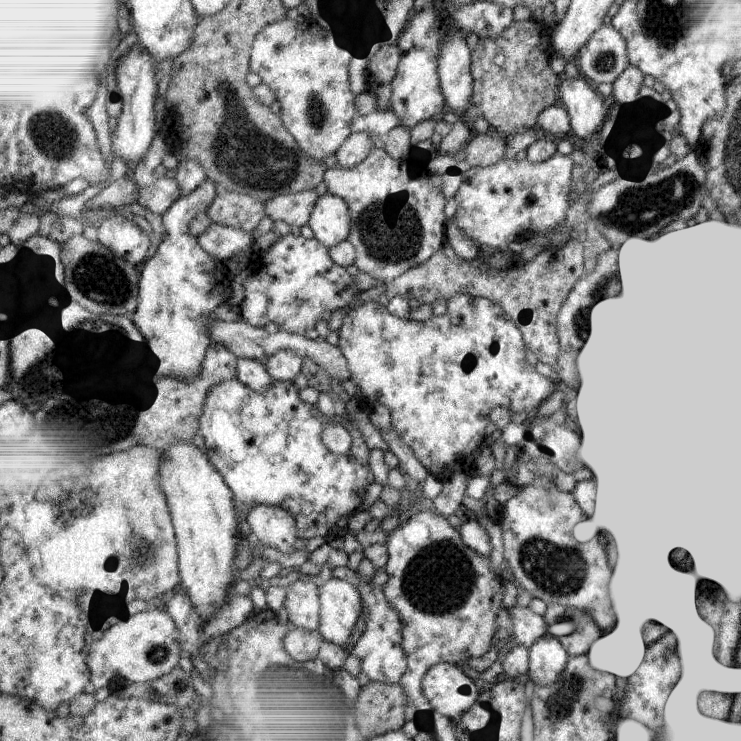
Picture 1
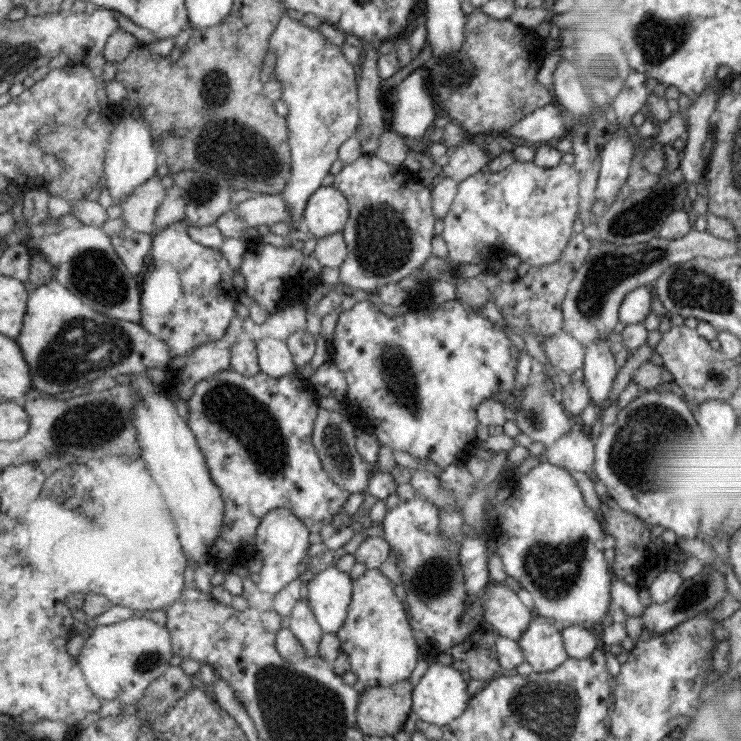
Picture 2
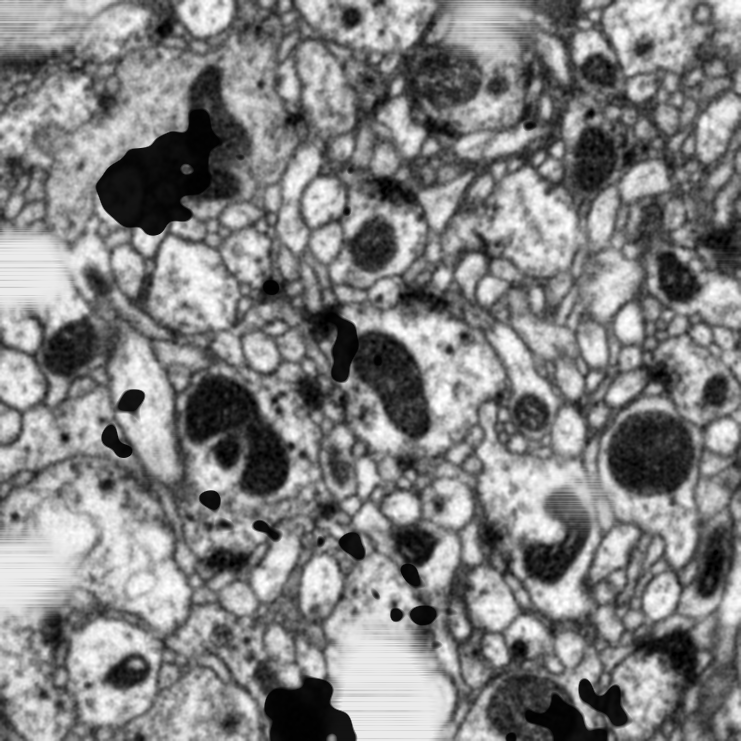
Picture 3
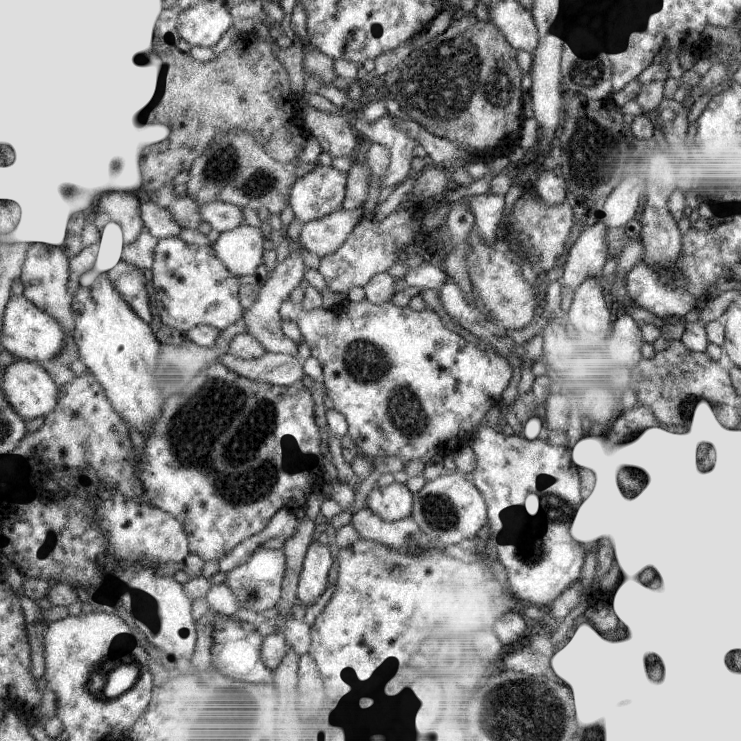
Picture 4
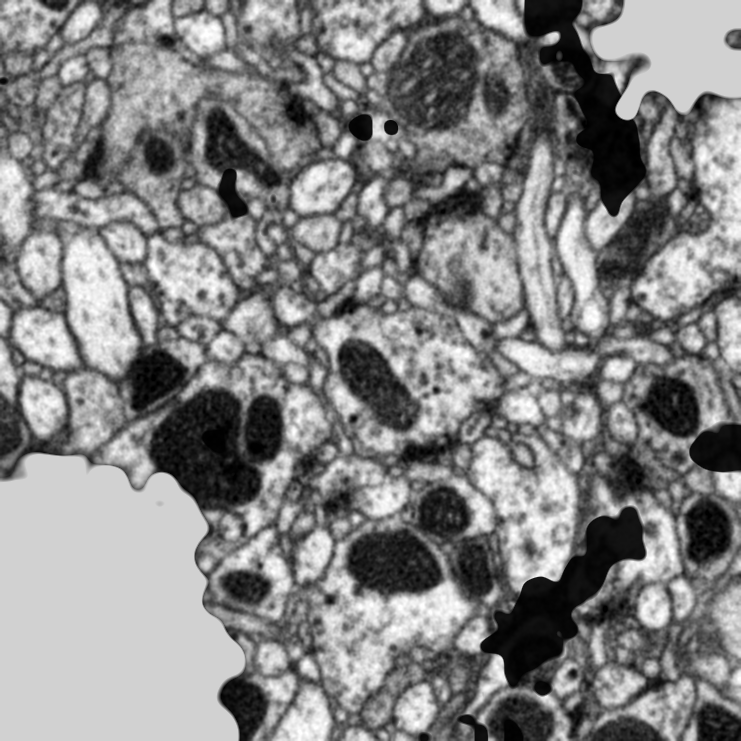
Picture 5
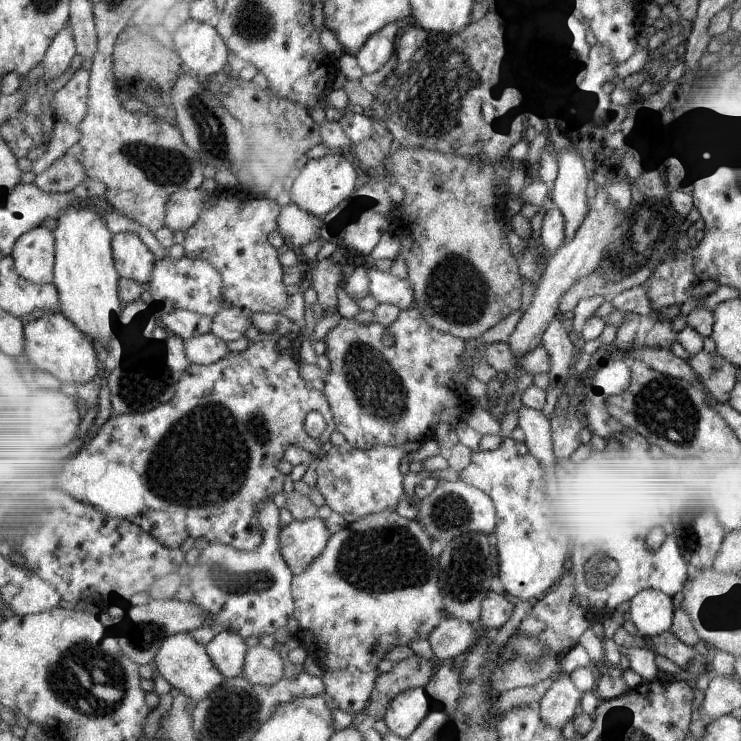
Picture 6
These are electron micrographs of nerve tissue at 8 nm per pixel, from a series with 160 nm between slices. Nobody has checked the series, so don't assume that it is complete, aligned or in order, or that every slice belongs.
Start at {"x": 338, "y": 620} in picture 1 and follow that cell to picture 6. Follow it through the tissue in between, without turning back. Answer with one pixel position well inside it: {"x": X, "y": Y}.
{"x": 304, "y": 541}

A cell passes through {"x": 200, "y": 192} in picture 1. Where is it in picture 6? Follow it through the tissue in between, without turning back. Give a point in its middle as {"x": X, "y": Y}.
{"x": 189, "y": 284}

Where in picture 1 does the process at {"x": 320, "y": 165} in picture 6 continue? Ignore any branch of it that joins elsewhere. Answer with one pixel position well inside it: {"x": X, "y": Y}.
{"x": 331, "y": 223}

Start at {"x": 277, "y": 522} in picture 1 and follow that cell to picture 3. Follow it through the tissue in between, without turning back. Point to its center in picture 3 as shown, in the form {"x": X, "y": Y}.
{"x": 285, "y": 546}

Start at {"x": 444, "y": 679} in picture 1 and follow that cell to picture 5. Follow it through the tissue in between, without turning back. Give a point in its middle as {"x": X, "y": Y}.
{"x": 419, "y": 709}

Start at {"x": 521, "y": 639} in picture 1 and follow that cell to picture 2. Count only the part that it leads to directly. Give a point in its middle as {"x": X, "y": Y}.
{"x": 503, "y": 609}

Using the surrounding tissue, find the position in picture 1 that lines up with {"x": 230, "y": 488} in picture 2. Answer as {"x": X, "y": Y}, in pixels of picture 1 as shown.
{"x": 230, "y": 488}

